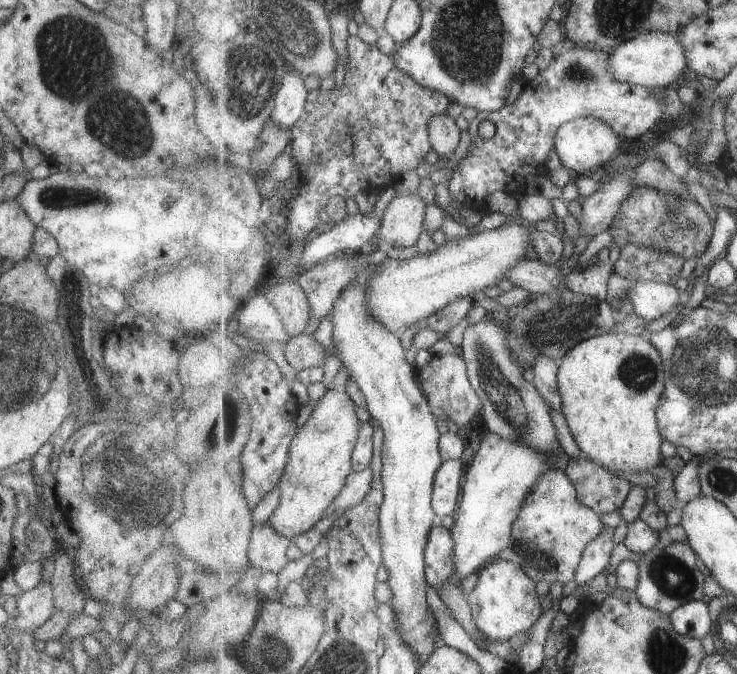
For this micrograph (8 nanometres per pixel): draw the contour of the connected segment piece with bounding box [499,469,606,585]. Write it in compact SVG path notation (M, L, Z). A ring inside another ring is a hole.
M549 470L541 474L533 494L525 500L525 508L513 524L511 544L500 552L499 558L519 564L535 582L544 580L549 585L553 582L563 585L575 578L585 549L603 534L605 526L601 514L579 502L576 484L566 471Z

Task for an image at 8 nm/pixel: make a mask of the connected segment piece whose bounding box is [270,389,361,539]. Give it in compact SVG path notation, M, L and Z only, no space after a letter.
M331 389L325 393L322 400L319 400L315 409L308 418L307 422L298 430L290 449L289 462L283 478L279 484L281 490L281 502L275 514L271 516L270 522L273 528L279 530L281 536L293 538L309 528L313 528L329 505L339 497L348 482L349 474L353 472L353 452L357 448L357 440L361 434L361 421L355 414L357 406L343 389Z

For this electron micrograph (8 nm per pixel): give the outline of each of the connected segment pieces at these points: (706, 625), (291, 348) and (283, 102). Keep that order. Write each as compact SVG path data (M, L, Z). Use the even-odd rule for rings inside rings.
M702 600L691 601L670 613L673 628L685 636L701 639L713 632L716 621L711 618L710 605Z
M301 333L284 344L283 353L292 371L314 366L321 367L325 360L325 347L313 335Z
M286 67L283 84L276 94L276 105L271 122L277 128L292 128L307 106L310 90L305 88L306 75Z

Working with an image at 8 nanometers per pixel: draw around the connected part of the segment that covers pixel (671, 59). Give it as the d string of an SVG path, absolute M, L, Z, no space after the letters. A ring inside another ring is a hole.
M653 32L641 34L619 48L610 50L611 72L617 80L629 82L652 88L668 89L673 82L683 79L682 73L691 71L687 56L685 56L685 46L679 42L678 34L669 34L667 32Z

